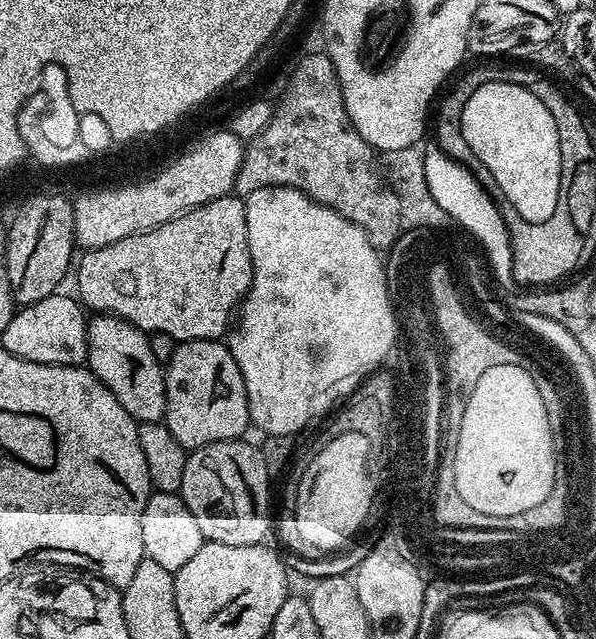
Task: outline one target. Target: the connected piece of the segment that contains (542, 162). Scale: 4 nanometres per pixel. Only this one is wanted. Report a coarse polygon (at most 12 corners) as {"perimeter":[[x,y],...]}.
{"perimeter":[[479,83],[462,133],[522,220],[554,217],[560,138],[527,85]]}

